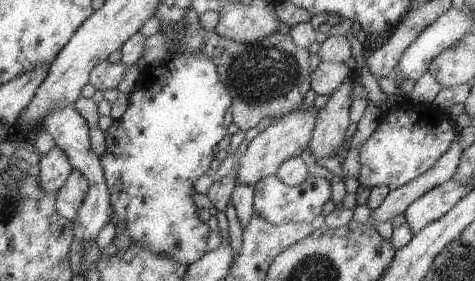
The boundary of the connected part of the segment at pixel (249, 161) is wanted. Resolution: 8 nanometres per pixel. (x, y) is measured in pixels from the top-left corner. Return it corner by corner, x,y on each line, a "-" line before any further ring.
313,104
307,109
294,110
288,115
273,119
270,127
256,135
250,141
248,150
239,155
236,162
237,184
247,184
253,187
258,181
274,176
287,160
300,156
313,140
313,130
317,126
318,115
319,109

